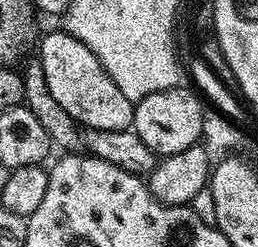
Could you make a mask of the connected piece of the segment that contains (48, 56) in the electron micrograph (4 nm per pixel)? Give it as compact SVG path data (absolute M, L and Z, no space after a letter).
M63 31L48 33L40 41L38 58L50 95L78 126L98 131L132 128L133 101L126 99L126 95L118 91L118 83L114 83L114 79L106 75L102 63L98 63L98 55L94 55L94 51L86 47L86 43Z

